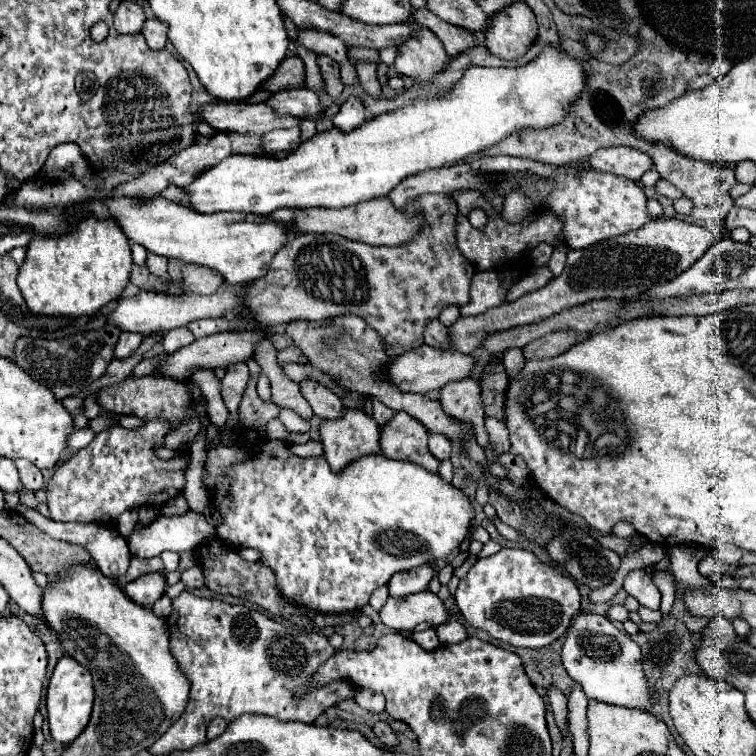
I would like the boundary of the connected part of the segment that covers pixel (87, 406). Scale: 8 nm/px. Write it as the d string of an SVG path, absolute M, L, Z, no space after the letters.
M88 395L83 400L83 408L84 408L84 415L88 419L94 419L97 417L102 410L100 406L96 403L94 395Z

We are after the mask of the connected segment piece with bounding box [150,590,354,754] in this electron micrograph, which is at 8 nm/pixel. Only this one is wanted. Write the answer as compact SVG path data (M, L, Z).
M182 592L176 600L172 600L172 614L168 616L168 630L170 630L170 652L176 658L182 674L190 680L190 700L184 710L184 714L174 722L166 734L162 734L152 746L152 754L170 754L172 750L190 750L198 744L206 742L206 726L212 722L212 718L224 718L226 722L236 720L242 714L266 714L280 722L314 722L326 708L354 698L354 690L346 682L334 682L334 686L324 686L320 690L314 690L306 700L292 702L290 692L308 678L318 664L326 662L336 650L328 644L326 636L316 632L294 632L284 628L282 624L270 620L266 614L260 614L256 610L246 610L244 606L232 606L220 600L208 600L194 596L190 592Z

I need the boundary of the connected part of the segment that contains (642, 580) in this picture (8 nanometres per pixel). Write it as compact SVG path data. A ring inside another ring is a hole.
M632 570L624 578L624 590L634 596L642 606L650 610L660 610L660 592L646 570Z

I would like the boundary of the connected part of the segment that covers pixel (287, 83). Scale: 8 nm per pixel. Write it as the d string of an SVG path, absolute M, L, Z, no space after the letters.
M290 56L280 62L278 70L262 84L262 88L276 92L286 88L300 88L302 82L304 82L304 62L298 56Z

